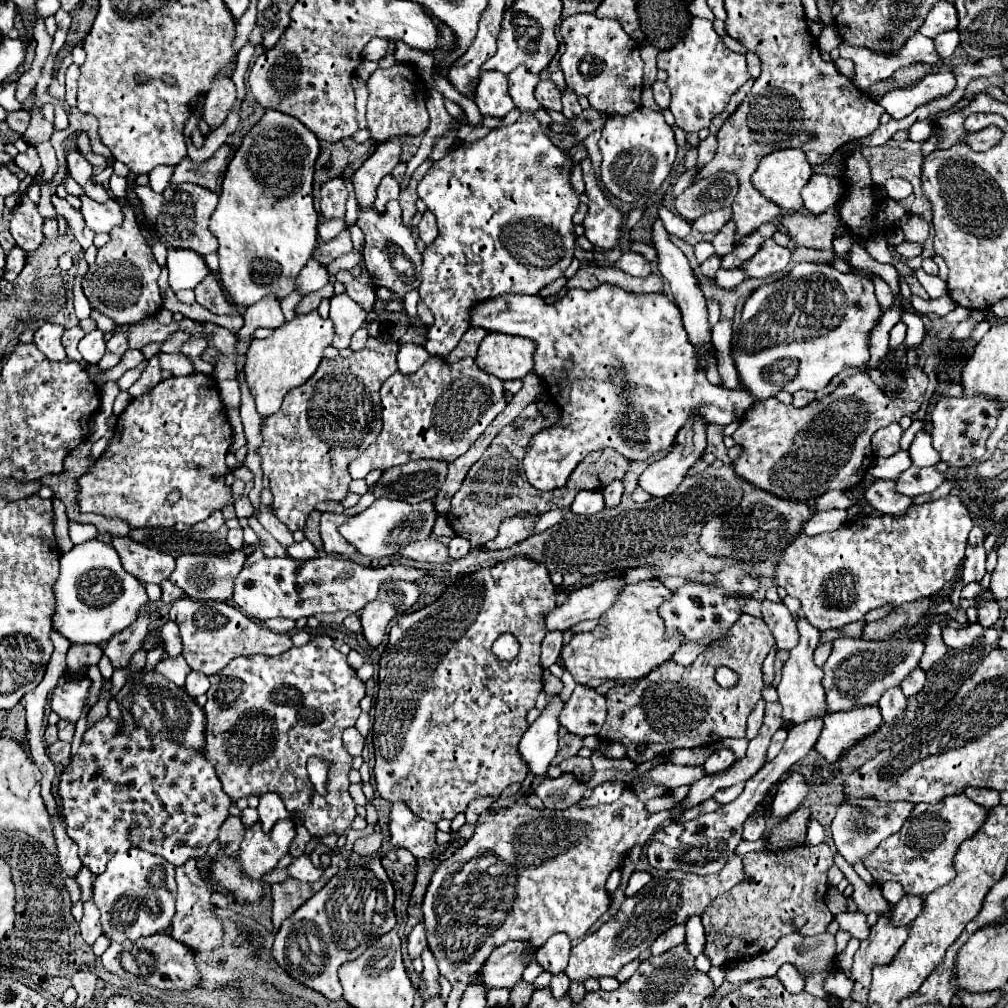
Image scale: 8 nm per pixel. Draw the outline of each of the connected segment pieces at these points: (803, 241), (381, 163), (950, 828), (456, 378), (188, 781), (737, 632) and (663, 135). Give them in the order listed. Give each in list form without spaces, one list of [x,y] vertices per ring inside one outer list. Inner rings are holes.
[[[832,205],[820,215],[802,215],[802,213],[784,213],[780,225],[786,229],[792,241],[804,247],[832,249],[832,235],[836,231],[840,215],[838,207]]]
[[[402,137],[386,141],[376,147],[376,151],[362,163],[362,167],[352,175],[354,195],[360,209],[368,209],[376,197],[376,185],[380,185],[382,177],[386,177],[394,165],[400,161]]]
[[[964,793],[946,797],[940,805],[916,805],[904,827],[862,859],[864,867],[874,877],[874,885],[882,887],[888,881],[898,881],[908,895],[924,897],[956,875],[952,869],[952,853],[956,853],[956,845],[960,845],[964,837],[976,833],[980,821],[984,821],[984,813],[988,811],[972,803]]]
[[[430,357],[416,373],[410,373],[406,377],[402,373],[392,373],[392,377],[388,377],[380,389],[380,399],[382,399],[382,431],[378,439],[370,443],[362,455],[350,461],[348,473],[352,479],[364,479],[372,469],[384,471],[416,459],[436,459],[452,463],[470,449],[470,445],[506,407],[502,381],[478,369],[472,357],[460,359],[454,365],[448,365],[442,357]]]
[[[110,715],[90,725],[82,737],[82,745],[60,775],[58,795],[62,799],[62,815],[68,837],[78,845],[78,857],[92,875],[100,875],[106,863],[118,851],[132,847],[164,857],[174,867],[188,859],[202,859],[208,845],[218,839],[220,825],[230,817],[232,799],[222,791],[216,777],[216,763],[208,761],[202,751],[184,747],[180,741],[166,739],[162,733],[148,733],[134,721],[130,733],[124,731],[124,721],[114,721]]]
[[[742,615],[740,621],[732,627],[732,637],[728,637],[728,649],[720,649],[716,655],[714,651],[702,653],[696,657],[696,661],[688,667],[676,665],[668,661],[666,665],[656,667],[652,673],[648,673],[638,683],[616,686],[608,689],[606,693],[606,723],[602,725],[598,739],[602,743],[622,743],[626,747],[626,757],[644,763],[648,759],[654,759],[660,753],[668,753],[674,749],[692,749],[702,745],[718,743],[726,737],[744,737],[746,735],[746,717],[754,709],[756,701],[762,697],[762,663],[768,655],[768,651],[776,645],[768,625],[762,619],[756,619],[752,615]],[[718,667],[728,667],[738,675],[738,685],[734,687],[720,687],[714,679],[714,673]],[[646,743],[646,751],[640,755],[636,753],[636,745]]]
[[[638,107],[628,115],[610,115],[598,145],[602,151],[600,179],[614,197],[626,203],[634,203],[644,195],[654,195],[670,175],[676,159],[672,127],[664,121],[660,111],[650,111],[646,107]]]

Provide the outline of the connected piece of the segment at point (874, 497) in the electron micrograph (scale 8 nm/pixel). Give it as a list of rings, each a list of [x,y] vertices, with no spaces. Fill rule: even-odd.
[[[892,479],[890,481],[876,481],[866,491],[866,501],[874,509],[878,509],[880,513],[892,515],[892,517],[902,517],[908,511],[908,507],[912,505],[910,497],[892,493]]]

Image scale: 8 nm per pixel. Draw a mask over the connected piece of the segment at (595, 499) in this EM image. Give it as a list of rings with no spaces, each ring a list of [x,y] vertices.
[[[581,491],[576,495],[570,511],[576,515],[594,515],[604,509],[602,491]]]

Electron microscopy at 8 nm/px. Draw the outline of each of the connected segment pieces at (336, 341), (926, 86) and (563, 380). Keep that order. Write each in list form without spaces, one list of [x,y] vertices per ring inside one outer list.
[[[342,293],[331,297],[329,317],[335,328],[331,345],[341,350],[350,345],[352,333],[364,325],[366,311],[356,301],[352,301],[346,293]]]
[[[938,71],[938,73],[926,75],[914,87],[896,89],[896,91],[886,93],[884,97],[880,97],[876,101],[886,109],[886,113],[892,119],[904,119],[914,109],[928,105],[934,99],[950,95],[954,91],[954,87],[956,87],[954,75],[950,71]]]
[[[600,285],[592,291],[568,289],[556,303],[548,305],[542,297],[500,297],[500,301],[484,301],[472,309],[472,325],[486,331],[528,337],[536,343],[534,373],[544,381],[546,393],[560,407],[560,421],[536,433],[524,455],[526,479],[540,491],[562,487],[576,465],[598,449],[614,449],[628,461],[646,461],[650,455],[668,449],[688,415],[706,415],[708,423],[730,425],[740,421],[756,399],[744,391],[710,385],[706,375],[696,367],[694,349],[684,333],[680,311],[664,293],[628,293],[616,285]]]

